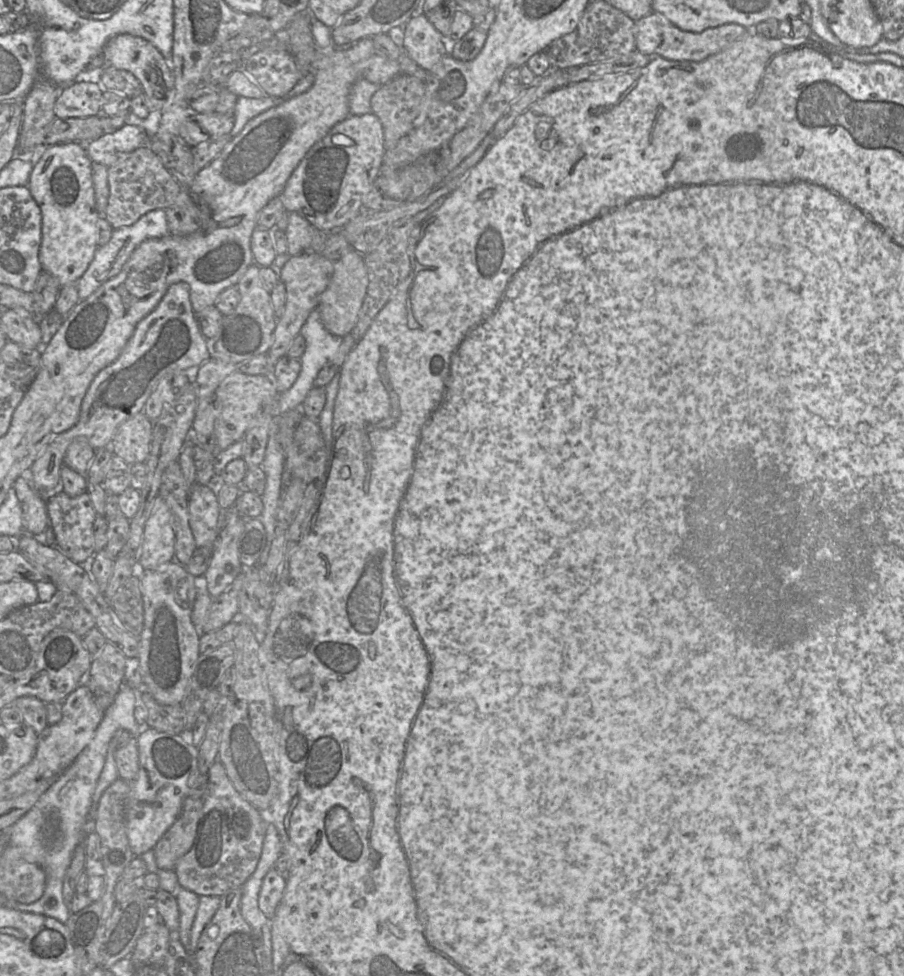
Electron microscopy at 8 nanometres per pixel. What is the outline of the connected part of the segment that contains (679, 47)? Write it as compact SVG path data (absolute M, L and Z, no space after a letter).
M651 12L635 22L636 49L643 54L672 61L701 62L723 51L747 32L748 29L736 23L708 28L700 33L684 31L659 12Z

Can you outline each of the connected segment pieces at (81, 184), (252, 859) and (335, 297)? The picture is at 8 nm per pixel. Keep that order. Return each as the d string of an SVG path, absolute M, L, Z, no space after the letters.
M77 142L57 144L49 146L45 150L30 175L28 188L42 213L42 241L39 261L42 271L54 276L61 287L77 283L92 262L98 247L98 220L101 214L96 208L92 163L86 153L85 144Z
M219 759L216 760L207 773L206 793L193 845L174 868L180 886L198 896L222 896L229 890L242 887L259 862L268 818L266 813L259 811L237 792L224 765Z
M348 249L334 262L331 280L320 296L319 304L316 308L320 313L322 324L328 332L338 337L351 334L358 320L367 286L368 274L363 255L354 249Z

